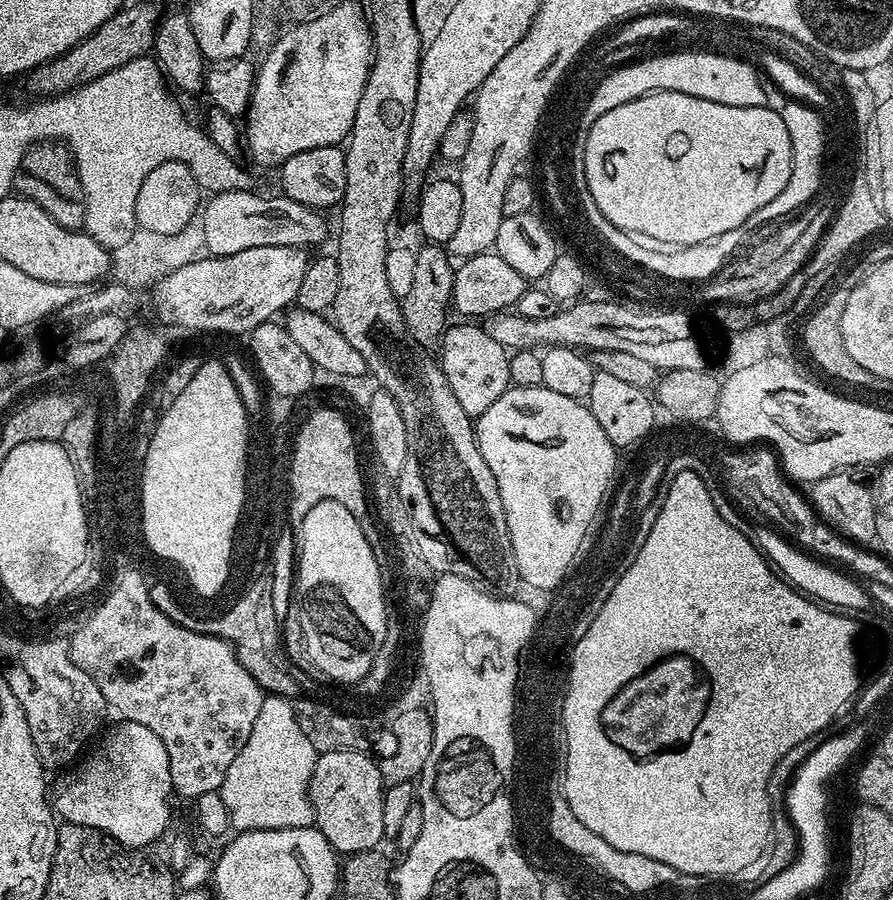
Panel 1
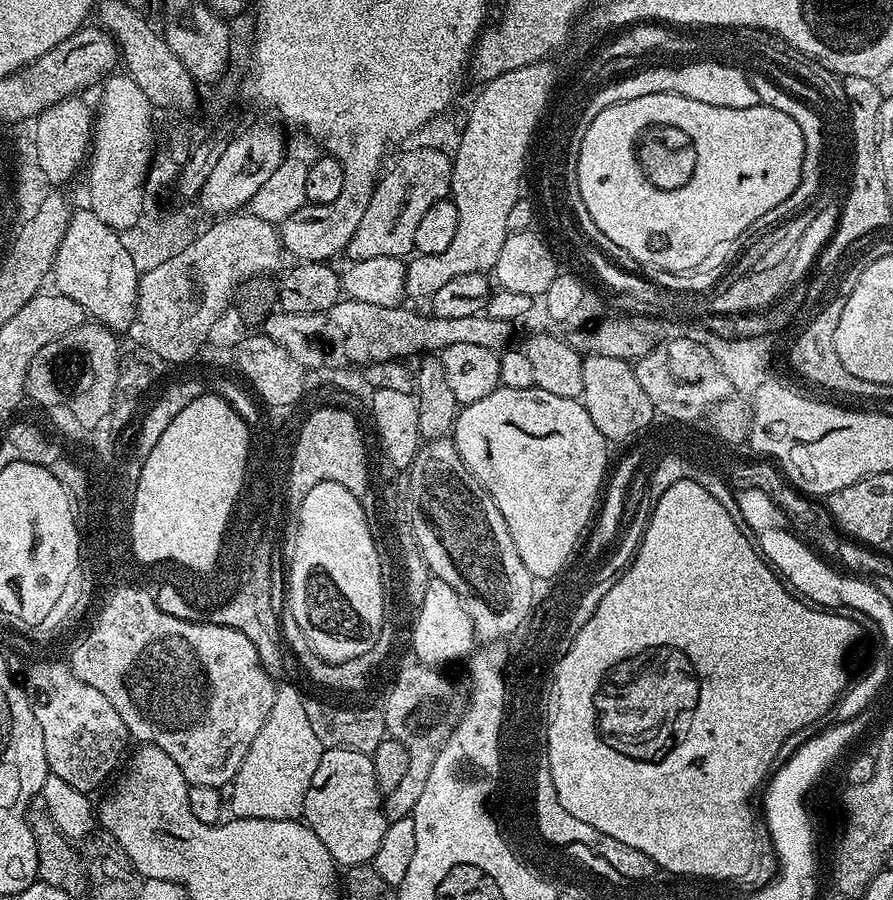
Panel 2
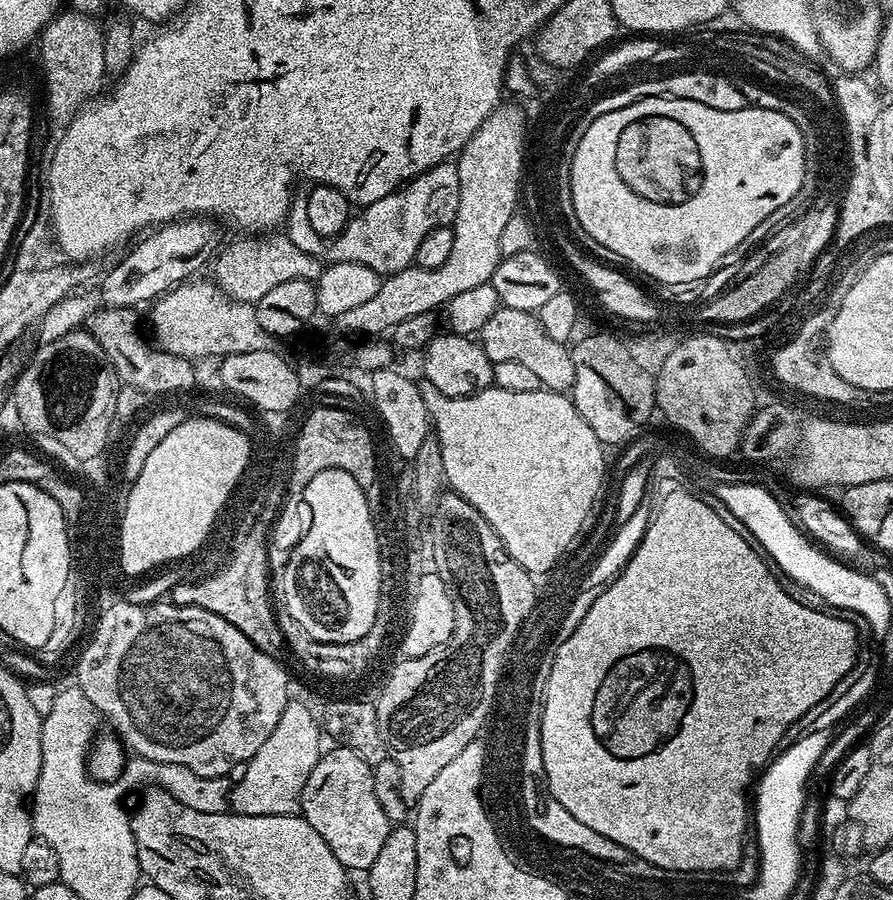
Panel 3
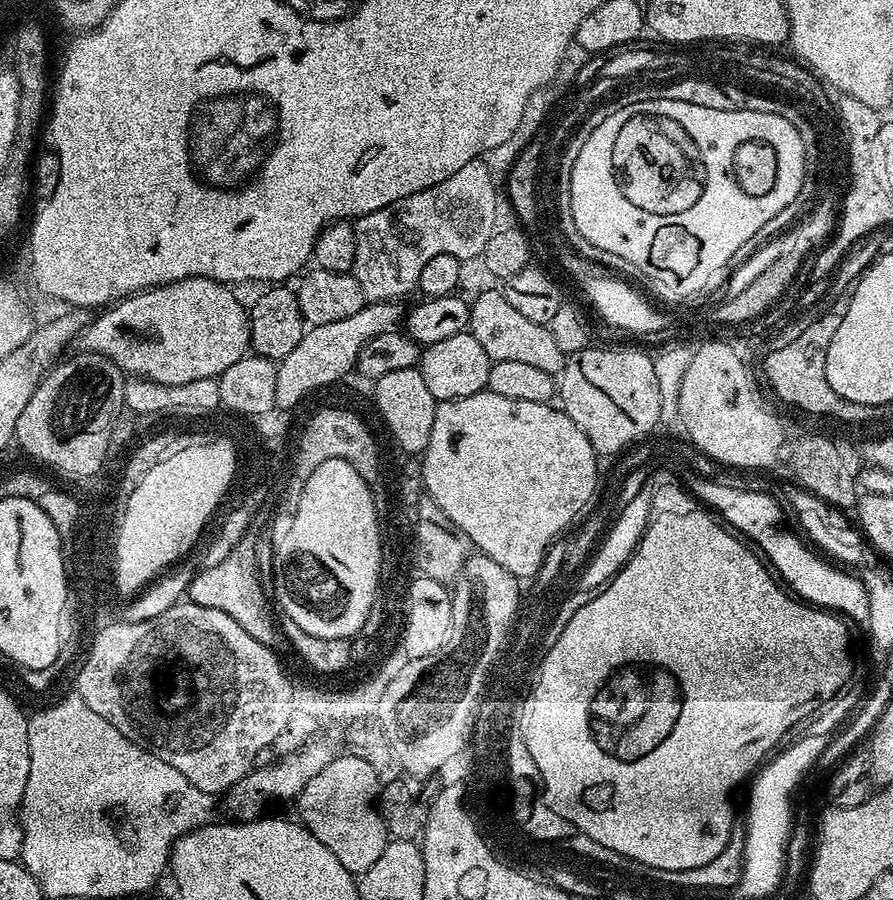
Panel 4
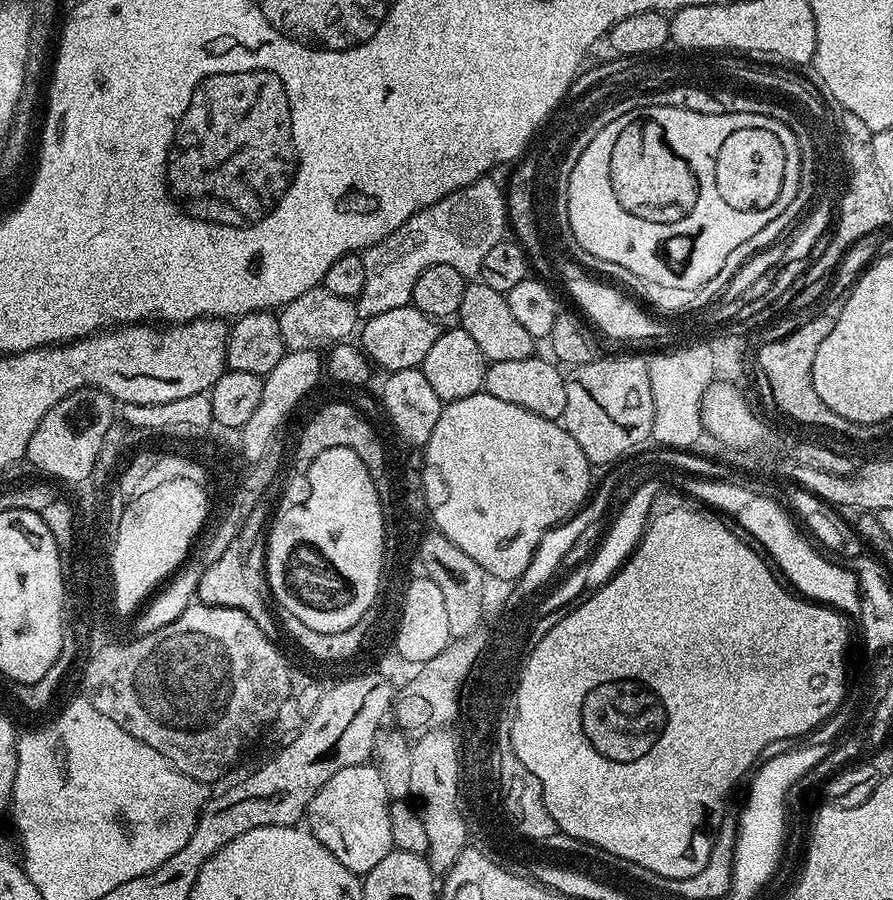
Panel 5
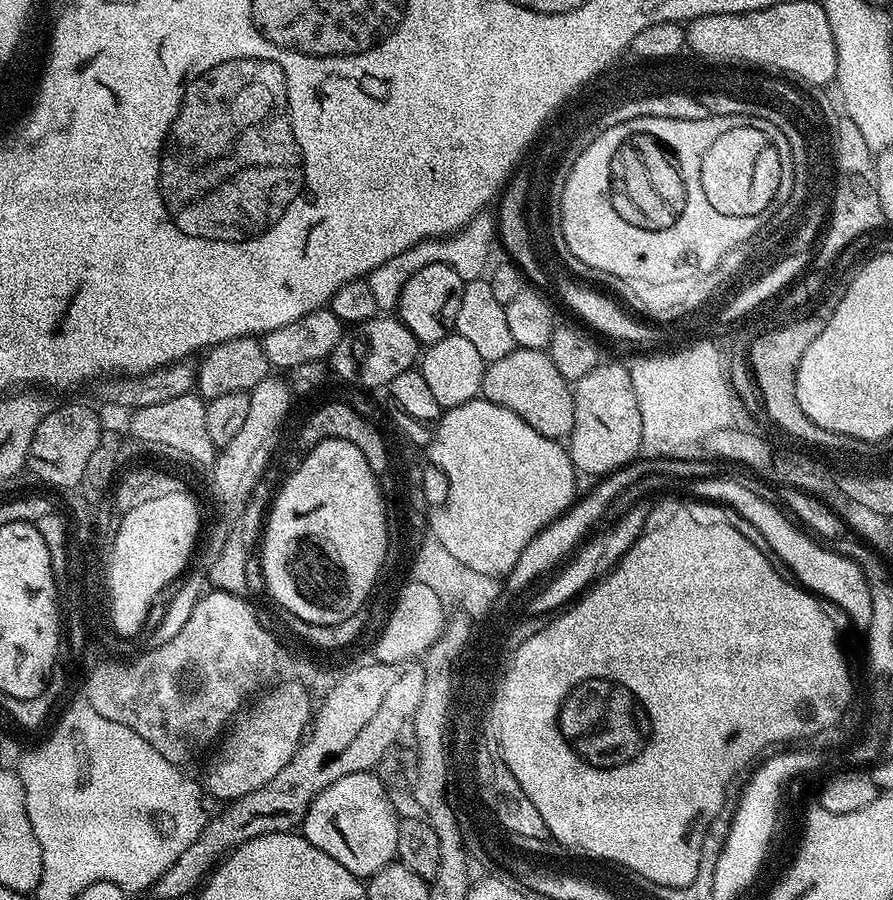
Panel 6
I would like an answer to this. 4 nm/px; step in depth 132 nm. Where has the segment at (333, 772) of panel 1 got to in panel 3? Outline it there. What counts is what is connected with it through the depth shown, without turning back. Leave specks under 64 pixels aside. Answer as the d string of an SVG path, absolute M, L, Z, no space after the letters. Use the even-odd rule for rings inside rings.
M329 747L314 766L300 796L304 820L322 834L322 842L334 850L334 858L353 873L367 873L386 843L390 827L390 821L382 814L382 806L378 806L378 798L374 795L372 769L373 765L367 764L351 748Z

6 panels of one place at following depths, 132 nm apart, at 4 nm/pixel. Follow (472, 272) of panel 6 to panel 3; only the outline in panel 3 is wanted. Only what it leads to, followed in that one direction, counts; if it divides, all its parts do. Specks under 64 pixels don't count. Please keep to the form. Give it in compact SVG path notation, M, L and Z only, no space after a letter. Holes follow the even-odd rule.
M444 161L408 181L386 198L365 205L359 211L361 213L355 213L349 219L345 230L333 237L330 243L316 233L310 226L310 218L306 218L307 195L296 194L292 197L292 205L288 207L286 235L303 253L325 263L358 262L368 266L378 275L389 276L413 265L418 246L430 230L455 223L458 204L461 201L459 187L456 162Z

